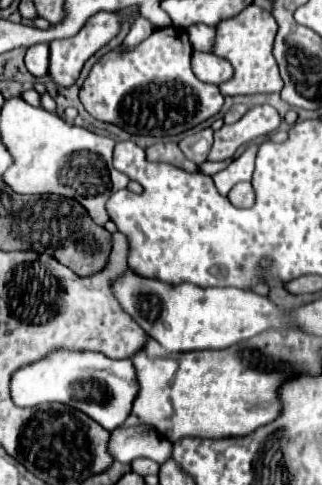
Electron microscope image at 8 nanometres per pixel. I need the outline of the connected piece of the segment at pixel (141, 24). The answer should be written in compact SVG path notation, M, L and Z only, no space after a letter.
M140 16L140 18L134 20L134 24L132 24L132 28L130 28L130 32L128 32L126 40L124 40L124 46L136 46L136 44L140 44L142 40L146 40L152 32L154 32L152 22L146 20L144 16Z

